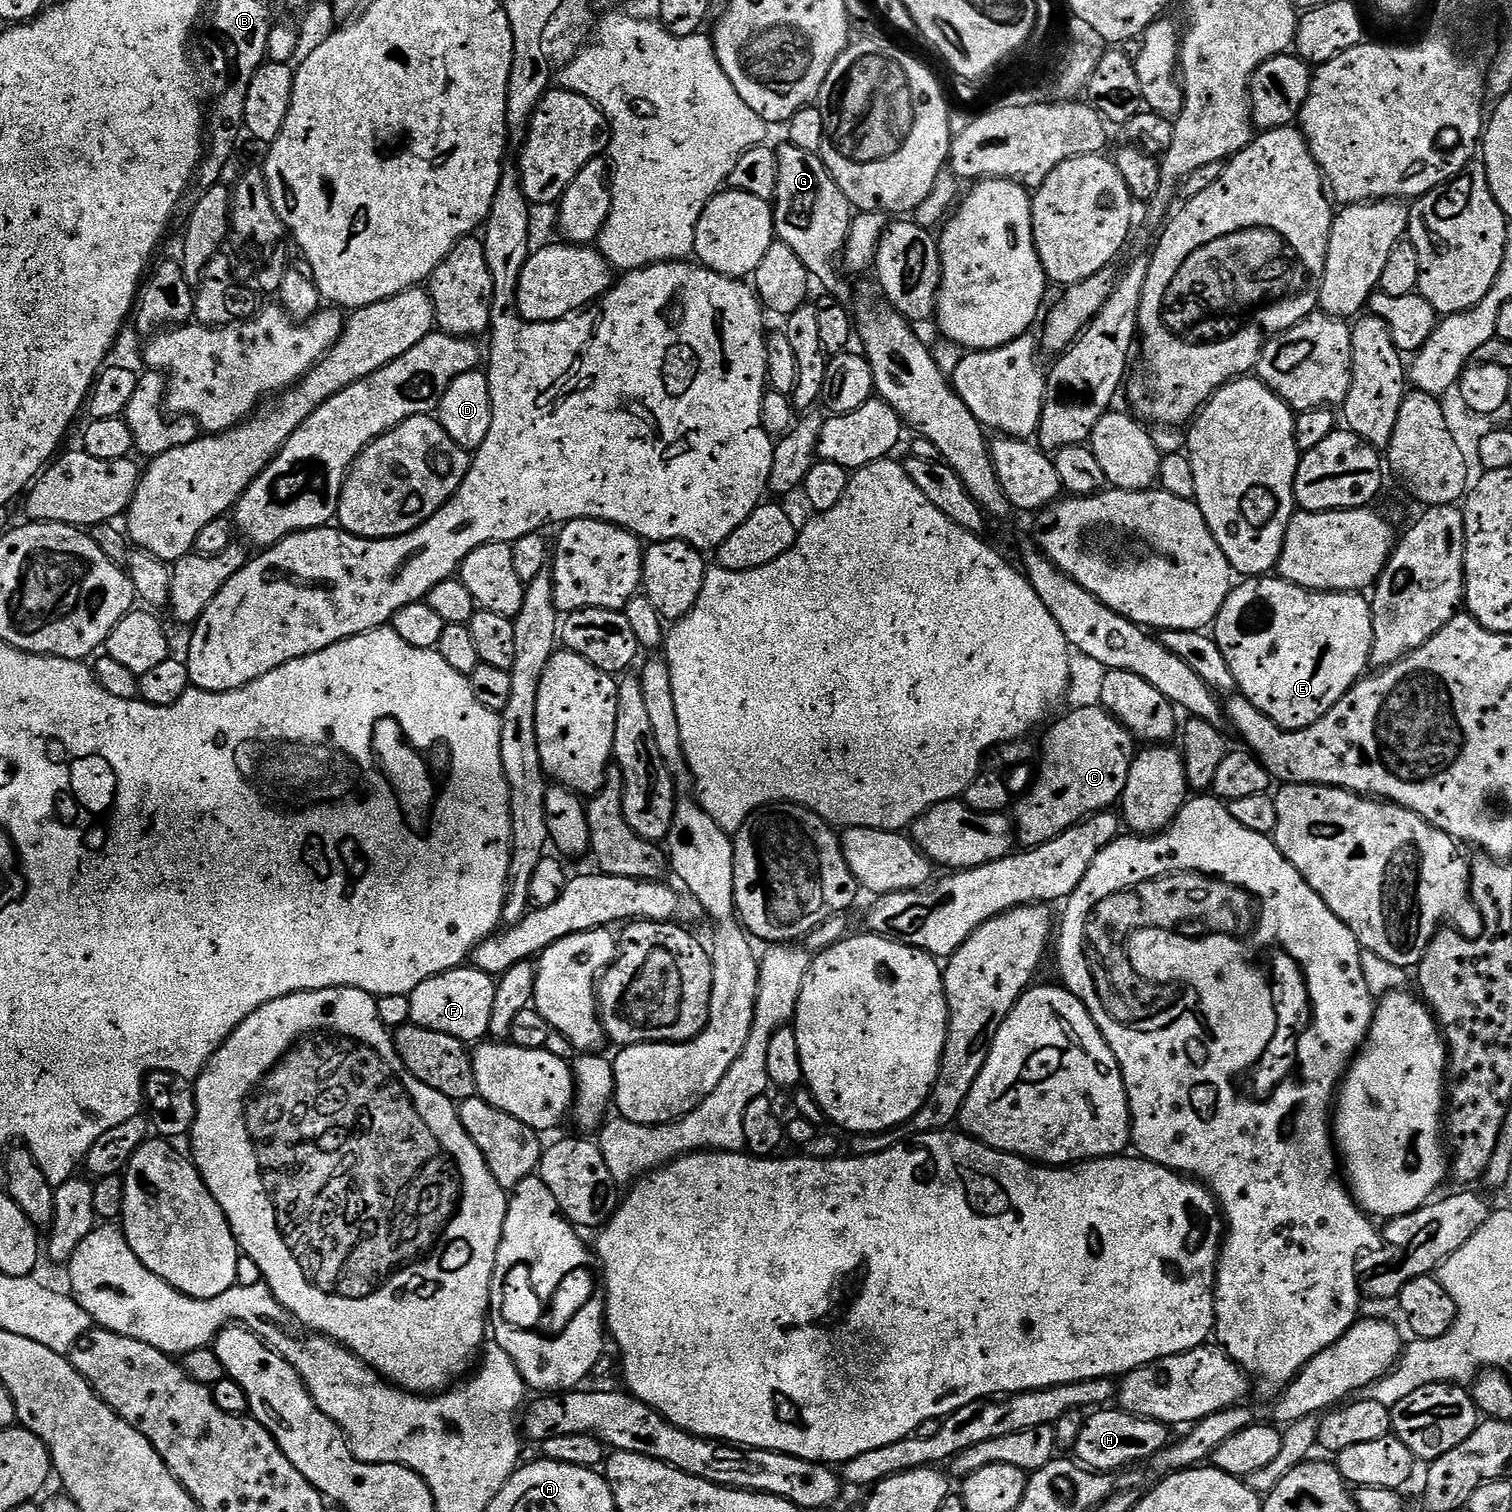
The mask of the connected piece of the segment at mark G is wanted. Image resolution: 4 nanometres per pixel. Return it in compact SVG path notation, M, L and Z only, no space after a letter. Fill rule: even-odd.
M784 142L781 148L775 149L775 154L777 158L777 190L774 197L776 236L782 242L786 242L786 246L790 246L790 250L794 250L798 258L802 258L809 277L814 278L815 283L817 280L824 287L823 291L827 295L837 296L839 300L845 302L851 301L853 299L851 286L836 273L836 267L838 269L841 267L840 255L843 253L852 225L854 209L851 202L846 198L846 194L842 194L838 182L834 182L834 178L828 173L824 159L817 153L798 150L798 146L794 146L791 142Z

